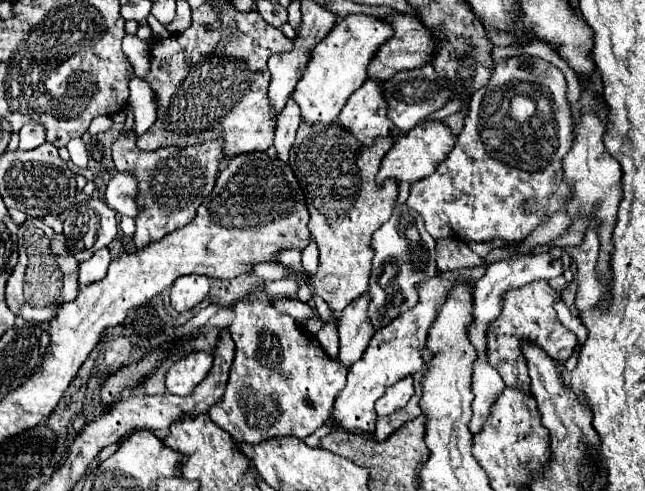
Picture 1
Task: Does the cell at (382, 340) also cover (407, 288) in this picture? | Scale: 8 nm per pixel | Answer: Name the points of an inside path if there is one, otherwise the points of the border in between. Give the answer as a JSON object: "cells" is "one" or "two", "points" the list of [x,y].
{"cells":"two","points":[[375,331],[390,325],[390,322],[393,322],[400,314],[404,314],[404,312],[413,308],[419,300],[419,287],[426,283],[426,281]]}

